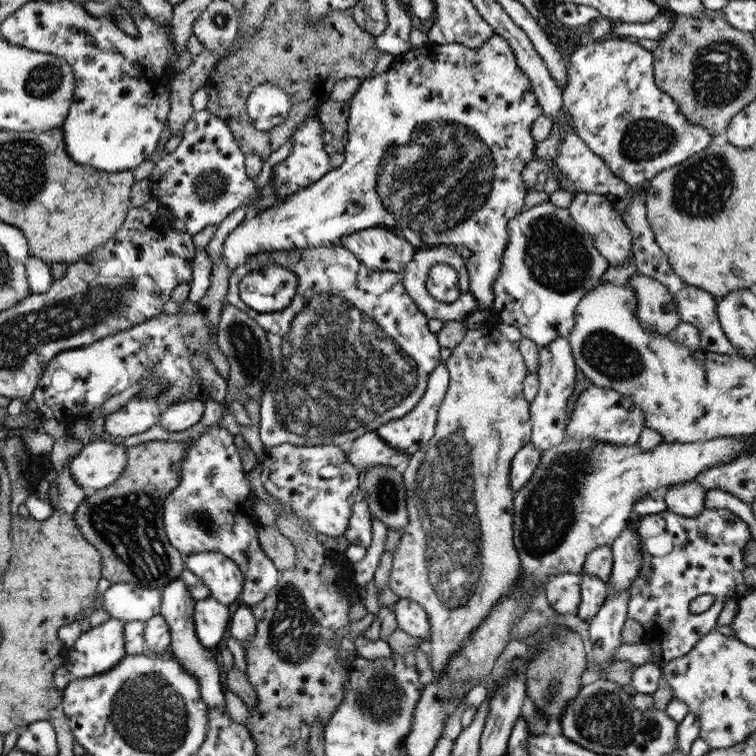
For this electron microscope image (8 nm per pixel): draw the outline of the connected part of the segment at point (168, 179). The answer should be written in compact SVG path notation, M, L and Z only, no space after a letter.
M203 109L198 112L193 111L190 120L186 122L183 128L182 141L174 151L164 152L162 158L160 158L156 166L154 166L152 169L152 173L150 173L148 179L151 186L151 192L157 202L172 211L178 220L182 220L182 222L184 222L184 226L186 226L186 233L188 235L194 236L197 232L204 230L206 226L219 226L222 220L224 220L224 218L226 218L231 212L234 212L238 206L248 206L248 216L256 214L254 213L254 208L258 208L258 206L260 206L260 189L256 189L256 178L250 179L246 175L246 169L244 168L245 154L240 150L238 143L234 138L234 134L232 134L232 130L230 130L230 126L226 125L226 122L224 122L222 118L218 118L218 116L212 116L208 110Z

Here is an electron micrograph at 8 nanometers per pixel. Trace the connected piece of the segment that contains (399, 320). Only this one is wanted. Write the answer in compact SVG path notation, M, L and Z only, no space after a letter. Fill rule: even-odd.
M339 241L325 243L324 246L318 246L318 248L304 248L302 250L292 248L292 250L280 250L280 252L260 252L260 254L254 254L242 266L238 266L238 268L234 268L231 271L228 288L227 302L248 313L248 316L252 317L266 331L268 343L271 344L270 355L272 355L275 368L273 378L270 380L269 386L264 390L262 399L259 402L260 421L257 424L258 434L265 448L282 443L298 446L322 446L326 445L326 443L332 443L332 445L340 446L347 440L354 441L368 432L376 431L380 426L402 418L402 416L418 405L418 402L420 402L426 391L431 372L442 362L440 359L441 346L438 344L438 336L436 336L436 333L430 331L428 328L429 319L426 318L426 314L418 310L416 302L406 292L403 274L390 271L373 271L366 264L362 264L350 250L346 250ZM268 264L278 264L278 266L284 266L290 272L294 272L296 278L298 278L298 288L292 302L286 308L281 311L259 313L252 310L240 298L239 284L240 280L247 274L250 274L252 270L258 270L258 268L268 266Z

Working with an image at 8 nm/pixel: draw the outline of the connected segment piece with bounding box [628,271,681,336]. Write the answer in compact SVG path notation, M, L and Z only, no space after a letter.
M639 271L630 276L628 284L636 292L638 318L644 328L665 336L678 326L681 320L676 302L664 284Z

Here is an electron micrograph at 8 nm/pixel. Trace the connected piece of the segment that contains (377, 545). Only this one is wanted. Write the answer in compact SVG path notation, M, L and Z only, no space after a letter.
M373 518L373 538L370 548L367 549L366 556L352 566L352 575L350 579L356 582L357 588L363 588L367 582L374 578L374 573L382 553L386 551L386 537L388 537L388 528L382 524L378 518Z

